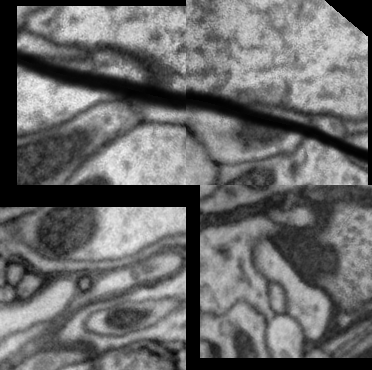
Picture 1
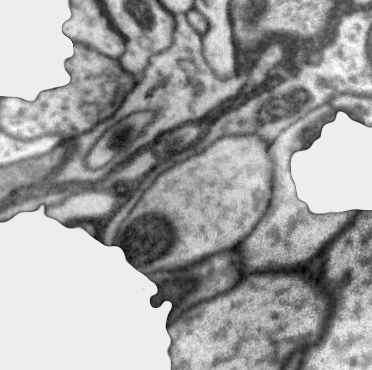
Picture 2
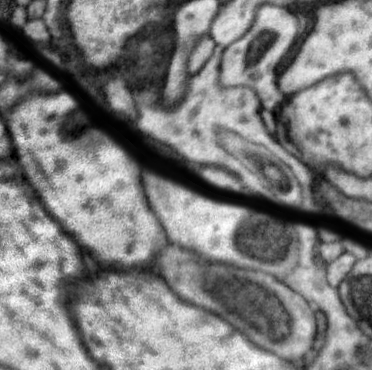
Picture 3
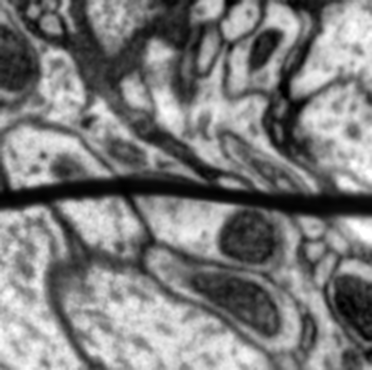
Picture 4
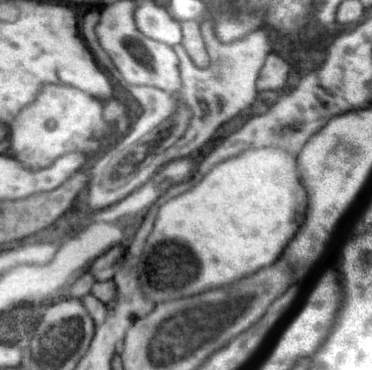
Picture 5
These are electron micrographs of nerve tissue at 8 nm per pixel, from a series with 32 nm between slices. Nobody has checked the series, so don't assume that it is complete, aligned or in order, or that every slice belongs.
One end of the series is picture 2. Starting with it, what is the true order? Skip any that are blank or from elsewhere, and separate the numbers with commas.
2, 1, 3, 4, 5

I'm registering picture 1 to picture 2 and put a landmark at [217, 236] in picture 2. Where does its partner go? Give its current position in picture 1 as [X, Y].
[131, 146]

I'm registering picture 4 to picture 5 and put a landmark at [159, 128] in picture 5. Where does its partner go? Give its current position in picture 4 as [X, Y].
[246, 146]

